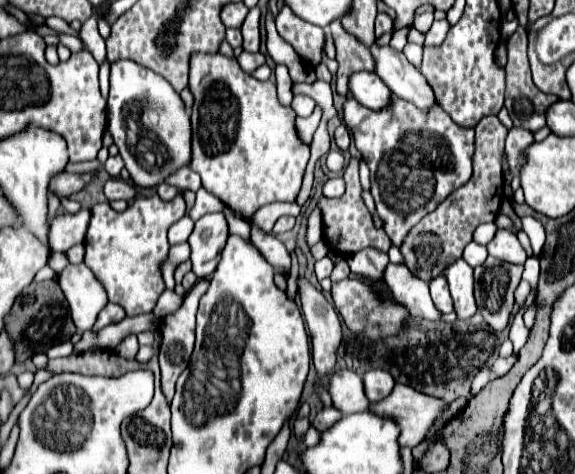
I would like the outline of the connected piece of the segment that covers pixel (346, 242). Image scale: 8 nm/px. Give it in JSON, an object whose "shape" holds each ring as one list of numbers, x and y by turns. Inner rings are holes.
{"shape":[[351,159,349,161,349,165,345,167,345,173,343,173,343,179,347,183,347,191,345,191,343,197,339,197,339,199,321,199,319,201,319,209,323,213,323,225,325,225,325,239,327,239,329,247,331,247,331,251,349,255,349,253,355,253,355,251,365,249,369,245,387,251,389,245,391,245,389,243,389,237,385,235,383,229,377,229,373,225,371,213,369,213,369,209,365,207,365,203,361,199,359,161,357,159]]}

